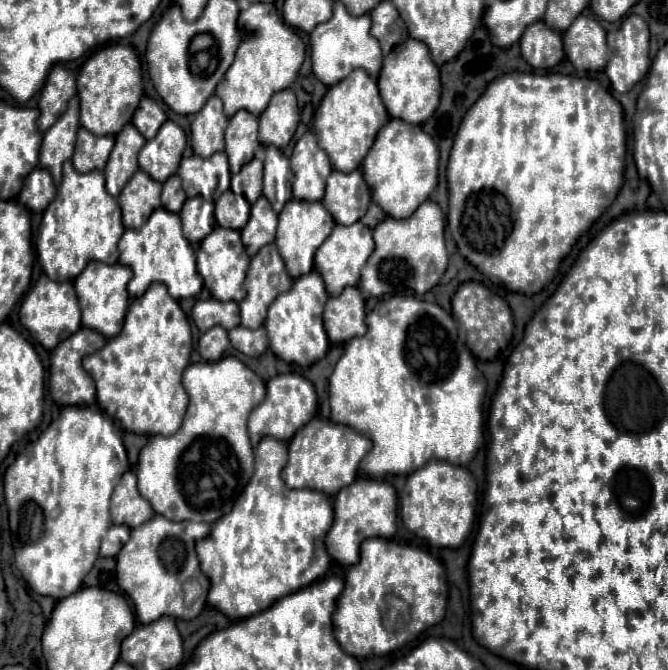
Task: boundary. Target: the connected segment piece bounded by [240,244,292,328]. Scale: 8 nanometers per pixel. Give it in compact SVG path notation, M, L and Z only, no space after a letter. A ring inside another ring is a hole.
M276 244L264 246L250 262L246 274L246 298L240 302L242 326L260 328L264 324L264 316L268 312L268 304L280 296L280 292L288 292L292 286L292 278L286 272L286 266L276 250Z

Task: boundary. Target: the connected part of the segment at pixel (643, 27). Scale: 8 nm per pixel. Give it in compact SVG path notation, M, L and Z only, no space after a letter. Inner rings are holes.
M630 14L618 30L608 34L612 56L606 66L606 76L616 92L632 90L632 86L648 74L648 42L648 24L644 24L644 20L636 14Z

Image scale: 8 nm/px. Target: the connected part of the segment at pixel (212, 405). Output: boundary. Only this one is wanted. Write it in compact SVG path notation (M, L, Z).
M226 356L216 362L190 364L184 370L182 384L190 396L184 422L176 434L152 436L148 444L140 450L136 470L138 490L152 504L154 512L166 516L168 520L202 520L212 524L232 508L232 504L254 474L254 452L248 438L246 422L250 410L260 404L260 400L264 400L266 384L234 356Z

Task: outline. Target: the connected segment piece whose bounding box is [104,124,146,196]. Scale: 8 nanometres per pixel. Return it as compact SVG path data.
M126 124L122 132L116 134L116 144L110 152L108 164L104 168L106 176L106 190L112 196L118 196L124 188L124 184L132 178L132 174L138 170L138 152L144 146L144 136L136 132L132 124Z

